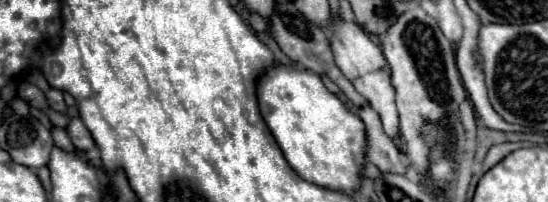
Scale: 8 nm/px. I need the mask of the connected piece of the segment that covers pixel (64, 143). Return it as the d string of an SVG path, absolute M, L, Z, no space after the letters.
M52 128L52 136L54 136L54 144L56 144L60 150L78 154L78 150L76 150L76 148L74 148L74 144L70 142L70 138L68 138L68 132L66 132L66 130L62 130L62 128Z

